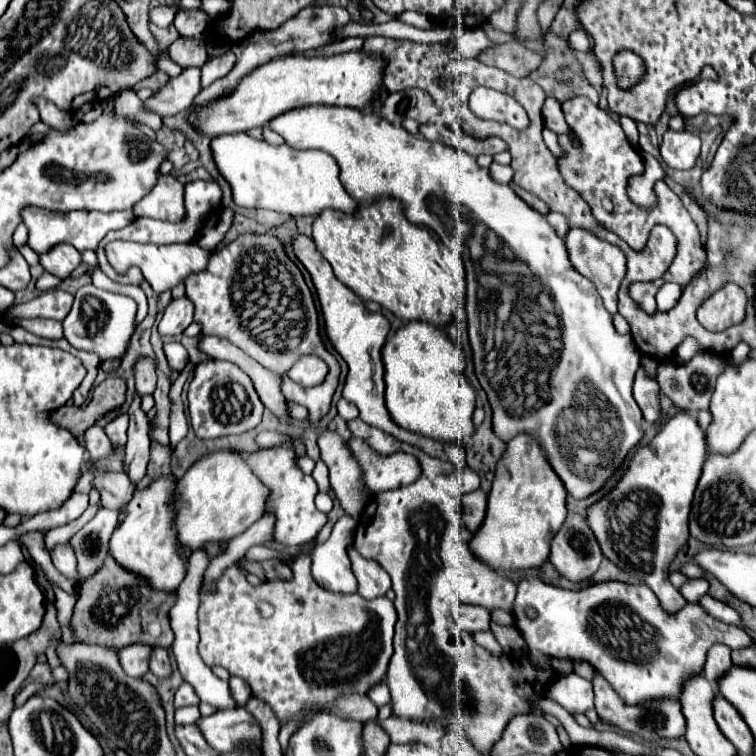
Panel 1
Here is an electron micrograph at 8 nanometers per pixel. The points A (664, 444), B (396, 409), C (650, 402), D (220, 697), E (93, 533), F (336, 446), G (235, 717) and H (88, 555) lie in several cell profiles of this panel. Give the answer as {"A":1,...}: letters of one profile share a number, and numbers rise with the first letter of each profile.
{"A":1,"B":2,"C":3,"D":4,"E":5,"F":6,"G":7,"H":5}

